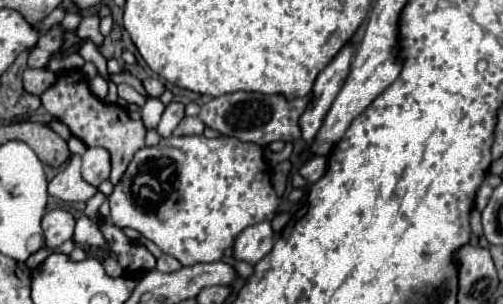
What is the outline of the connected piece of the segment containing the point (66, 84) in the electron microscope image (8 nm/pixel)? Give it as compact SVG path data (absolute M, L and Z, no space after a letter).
M64 70L58 74L58 80L54 86L50 86L50 90L46 90L42 96L42 106L60 122L64 122L70 132L80 138L86 146L102 146L110 152L112 156L112 176L110 182L118 184L122 174L126 172L132 156L144 148L144 136L146 136L146 128L142 124L142 120L132 120L128 116L128 110L118 108L114 104L102 104L102 100L98 100L90 88L88 82L84 78L84 74L80 70Z

